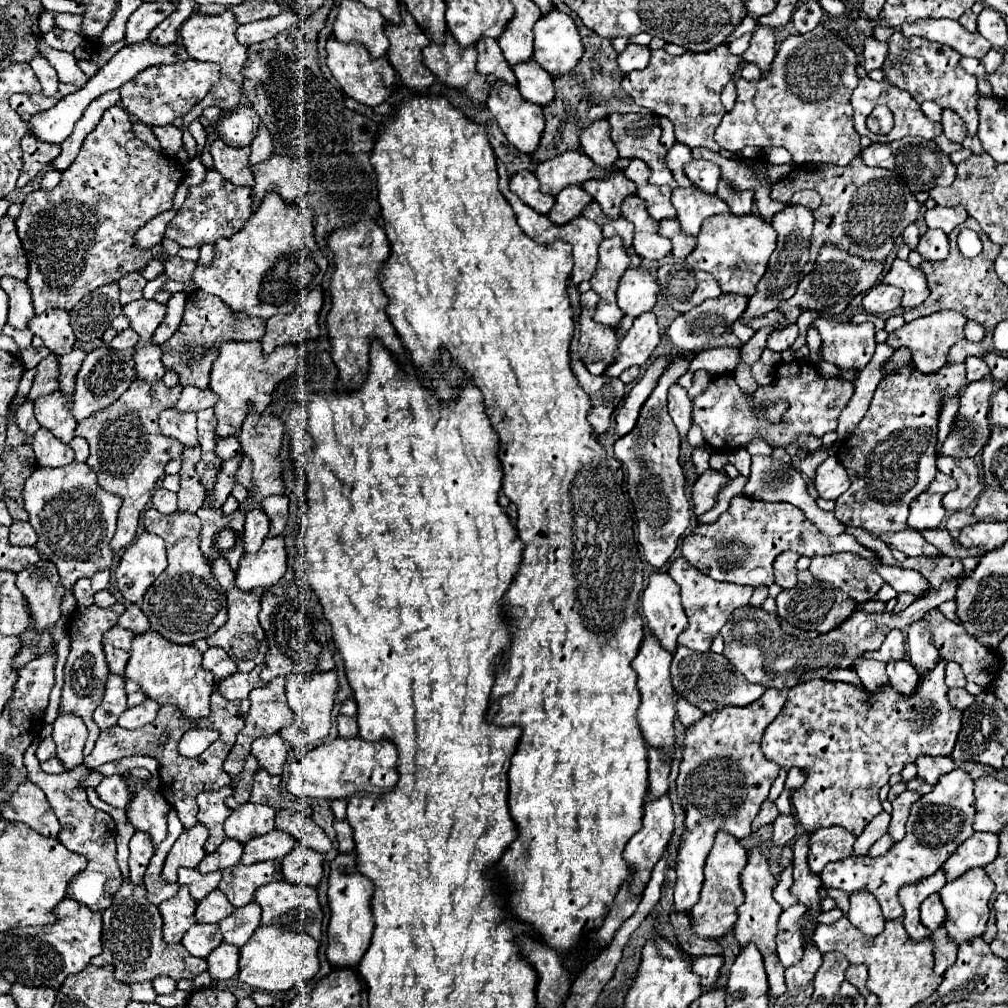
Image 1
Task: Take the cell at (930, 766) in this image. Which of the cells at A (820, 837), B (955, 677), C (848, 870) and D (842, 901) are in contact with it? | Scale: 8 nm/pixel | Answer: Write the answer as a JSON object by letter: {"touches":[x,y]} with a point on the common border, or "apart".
{"A":"apart","B":"apart","C":{"touches":[942,775]},"D":"apart"}

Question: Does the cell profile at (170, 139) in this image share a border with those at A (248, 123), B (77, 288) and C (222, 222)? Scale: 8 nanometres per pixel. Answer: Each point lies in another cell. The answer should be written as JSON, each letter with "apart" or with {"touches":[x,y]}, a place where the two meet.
{"A":"apart","B":{"touches":[168,155]},"C":"apart"}

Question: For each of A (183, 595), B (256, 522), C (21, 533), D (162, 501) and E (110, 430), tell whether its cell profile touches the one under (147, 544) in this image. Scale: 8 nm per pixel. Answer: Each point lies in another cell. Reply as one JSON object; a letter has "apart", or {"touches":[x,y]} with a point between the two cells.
{"A":{"touches":[166,558]},"B":"apart","C":"apart","D":"apart","E":{"touches":[131,542]}}

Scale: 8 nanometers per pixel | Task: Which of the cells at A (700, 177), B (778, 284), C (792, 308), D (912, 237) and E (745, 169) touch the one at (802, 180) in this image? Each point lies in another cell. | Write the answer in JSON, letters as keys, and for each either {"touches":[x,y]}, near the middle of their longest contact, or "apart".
{"A":"apart","B":{"touches":[809,245]},"C":{"touches":[840,250]},"D":{"touches":[906,227]},"E":{"touches":[774,198]}}

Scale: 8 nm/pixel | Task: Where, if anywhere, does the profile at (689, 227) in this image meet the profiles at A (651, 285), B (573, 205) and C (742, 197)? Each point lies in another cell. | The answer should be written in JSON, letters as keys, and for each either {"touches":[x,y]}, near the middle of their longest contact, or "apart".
{"A":"apart","B":"apart","C":{"touches":[723,201]}}

